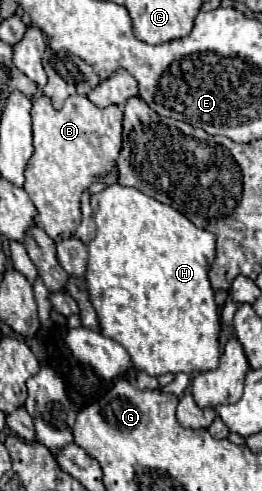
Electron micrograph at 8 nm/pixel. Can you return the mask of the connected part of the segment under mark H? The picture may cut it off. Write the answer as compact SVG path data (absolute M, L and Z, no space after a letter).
M112 184L94 196L94 220L98 232L88 244L86 286L96 310L100 332L122 344L132 364L150 374L198 374L218 366L220 318L214 290L208 282L208 268L214 260L214 234L196 228L186 216L136 188Z

